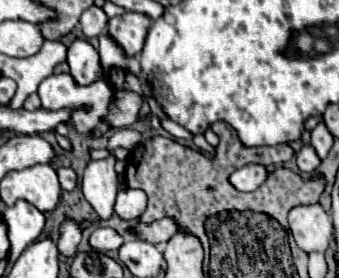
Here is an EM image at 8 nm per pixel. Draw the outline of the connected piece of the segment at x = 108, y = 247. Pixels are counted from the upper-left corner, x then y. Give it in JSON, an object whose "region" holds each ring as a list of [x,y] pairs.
{"region":[[[99,227],[99,229],[95,229],[95,231],[91,233],[89,245],[91,245],[95,251],[99,251],[99,253],[115,251],[115,249],[119,249],[119,247],[123,245],[123,237],[121,237],[117,231],[109,229],[109,227]]]}

